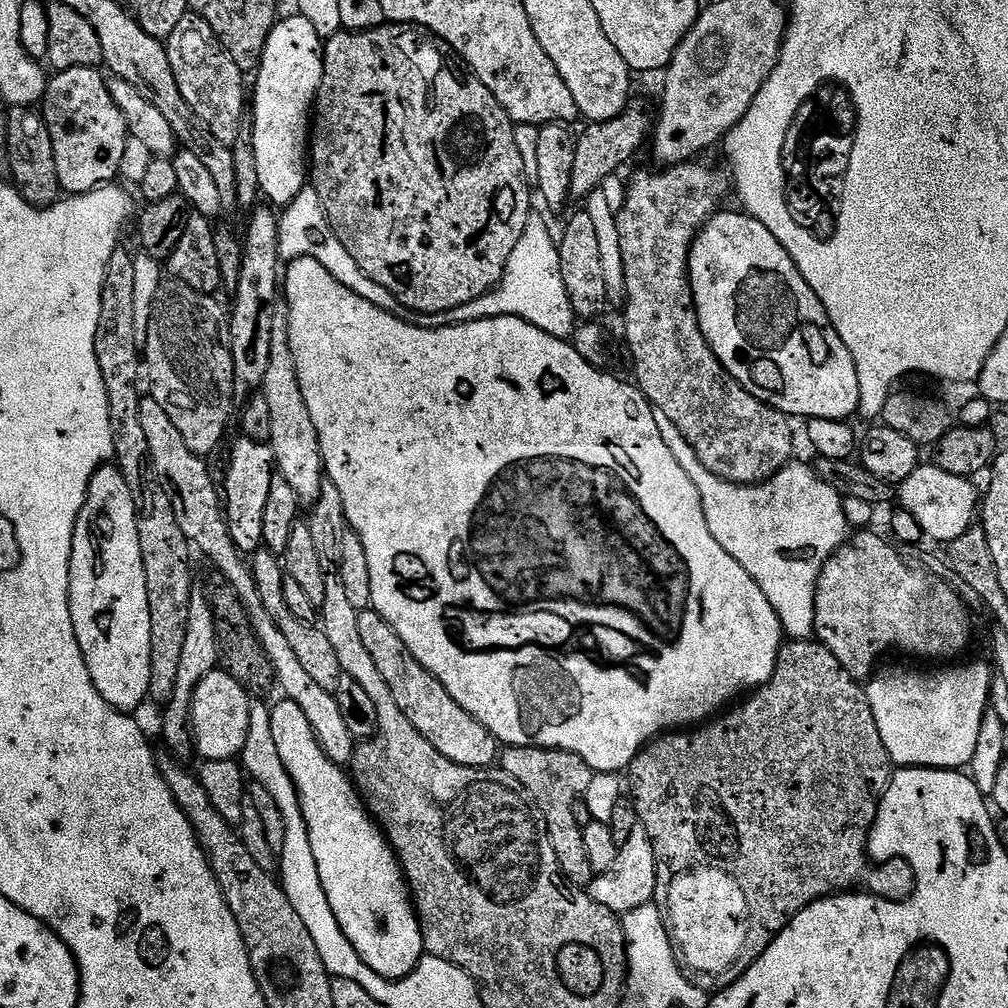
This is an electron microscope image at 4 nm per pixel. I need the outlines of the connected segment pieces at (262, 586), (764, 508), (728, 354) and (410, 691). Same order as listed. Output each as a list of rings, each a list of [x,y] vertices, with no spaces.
[[[267,550],[251,553],[250,571],[254,578],[254,586],[258,586],[258,598],[262,598],[262,606],[266,606],[266,614],[274,618],[274,626],[278,626],[278,630],[282,630],[282,635],[290,642],[290,647],[298,657],[299,664],[306,669],[306,674],[310,674],[314,682],[318,682],[318,686],[322,686],[322,690],[335,693],[338,682],[345,675],[344,671],[338,663],[332,644],[326,639],[324,629],[316,624],[307,624],[301,622],[299,618],[294,618],[292,611],[286,607],[286,598],[282,595],[286,573],[281,557]]]
[[[656,413],[658,431],[662,433],[662,442],[670,446],[670,454],[678,458],[678,466],[690,474],[690,482],[698,486],[698,494],[702,498],[702,510],[706,514],[706,526],[710,526],[710,534],[714,534],[718,546],[762,586],[762,594],[766,594],[766,602],[774,606],[784,628],[784,635],[797,640],[807,640],[816,631],[814,622],[814,598],[816,583],[820,571],[826,561],[849,539],[850,529],[844,513],[844,500],[833,486],[822,480],[811,463],[796,464],[790,462],[776,476],[771,476],[763,484],[735,484],[729,480],[718,478],[694,454],[690,442],[682,438],[682,430],[666,418],[666,414]]]
[[[743,210],[717,211],[696,235],[688,259],[689,280],[693,288],[698,322],[718,362],[754,398],[777,408],[789,418],[834,419],[847,421],[860,407],[858,370],[846,342],[838,338],[838,330],[826,314],[826,306],[814,294],[810,282],[802,278],[802,270],[786,254],[782,242],[762,226],[760,220]]]
[[[375,610],[358,612],[358,631],[362,643],[382,673],[386,686],[390,686],[390,694],[394,702],[398,702],[398,710],[410,718],[414,730],[418,730],[418,734],[422,734],[422,738],[426,738],[426,742],[430,742],[438,754],[450,758],[450,762],[458,762],[458,766],[471,768],[491,769],[497,763],[496,737],[490,730],[486,730],[486,726],[482,726],[482,722],[462,710],[454,698],[450,698],[446,686],[442,686],[442,682],[438,682],[438,678],[434,678],[434,674],[430,674],[430,670],[426,670],[426,666],[422,666],[414,654],[410,654],[406,642],[398,638],[394,626],[390,626],[382,614]]]

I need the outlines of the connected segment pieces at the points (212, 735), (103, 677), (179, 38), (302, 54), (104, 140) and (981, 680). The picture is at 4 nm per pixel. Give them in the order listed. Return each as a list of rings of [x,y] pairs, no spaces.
[[[217,670],[215,672],[211,672],[210,674],[206,674],[206,678],[202,678],[202,682],[198,682],[198,686],[194,690],[194,698],[192,699],[192,739],[194,741],[194,748],[197,753],[201,752],[201,757],[204,760],[236,760],[237,757],[241,755],[244,751],[244,747],[246,746],[246,734],[250,730],[250,693],[245,690],[235,680],[234,678],[230,678],[230,674],[226,674],[222,670]]]
[[[112,462],[98,469],[90,478],[86,502],[74,526],[68,601],[74,634],[98,694],[102,694],[108,705],[119,712],[135,713],[135,708],[149,699],[150,598],[146,594],[146,574],[142,566],[142,546],[138,542],[134,498],[130,494],[130,486],[126,486],[126,478]]]
[[[189,11],[178,22],[177,29],[166,41],[170,70],[174,70],[174,82],[178,82],[178,90],[182,90],[182,98],[186,98],[186,106],[202,118],[202,122],[218,138],[218,142],[229,146],[241,139],[240,127],[246,124],[246,92],[244,96],[244,80],[246,73],[238,70],[234,58],[226,54],[226,50],[218,42],[214,30],[204,18]]]
[[[293,14],[285,18],[277,19],[275,26],[270,30],[270,38],[266,38],[266,46],[264,53],[260,59],[260,66],[254,73],[256,79],[256,93],[250,96],[250,128],[252,124],[252,136],[250,135],[250,143],[254,150],[254,162],[258,162],[258,182],[263,199],[269,205],[275,206],[277,209],[283,210],[288,207],[290,202],[294,202],[294,198],[298,198],[298,194],[309,183],[310,180],[310,121],[314,116],[314,105],[316,103],[316,95],[320,89],[322,82],[322,74],[324,73],[324,44],[318,36],[314,25],[308,22],[304,16]]]
[[[75,68],[56,72],[44,91],[42,115],[50,130],[50,142],[54,142],[54,166],[58,166],[58,182],[65,193],[79,194],[102,188],[120,176],[128,127],[122,110],[114,106],[103,71]]]
[[[991,663],[959,664],[941,667],[944,668],[941,672],[888,668],[885,672],[877,671],[867,681],[870,710],[874,710],[874,722],[878,722],[878,734],[882,734],[882,746],[886,746],[893,765],[949,770],[971,765],[978,729],[990,708],[994,668]]]

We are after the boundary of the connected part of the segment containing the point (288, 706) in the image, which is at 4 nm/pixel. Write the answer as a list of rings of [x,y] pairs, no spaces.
[[[287,698],[281,701],[281,704],[271,705],[270,730],[274,730],[274,743],[278,745],[282,766],[286,766],[300,795],[302,814],[306,818],[310,834],[310,850],[314,854],[314,862],[318,862],[318,878],[322,878],[322,890],[326,890],[326,898],[330,898],[330,910],[334,910],[334,918],[338,918],[342,934],[350,938],[350,946],[354,946],[354,950],[360,955],[362,962],[370,966],[370,970],[374,970],[385,980],[406,978],[418,966],[425,951],[420,919],[416,917],[414,901],[404,879],[404,869],[401,868],[388,837],[365,808],[349,773],[341,765],[326,758],[306,714],[302,714],[294,701]]]

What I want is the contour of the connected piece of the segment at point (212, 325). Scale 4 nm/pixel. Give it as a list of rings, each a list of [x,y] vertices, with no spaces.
[[[171,278],[156,288],[156,297],[152,300],[152,313],[148,316],[148,337],[142,340],[142,364],[146,369],[146,384],[150,387],[150,395],[162,410],[166,410],[170,422],[178,434],[182,434],[182,442],[194,454],[208,458],[211,452],[224,440],[224,431],[228,428],[228,419],[233,419],[232,400],[234,401],[234,362],[230,354],[229,313],[216,301],[215,295],[198,290],[190,290],[182,282]]]

